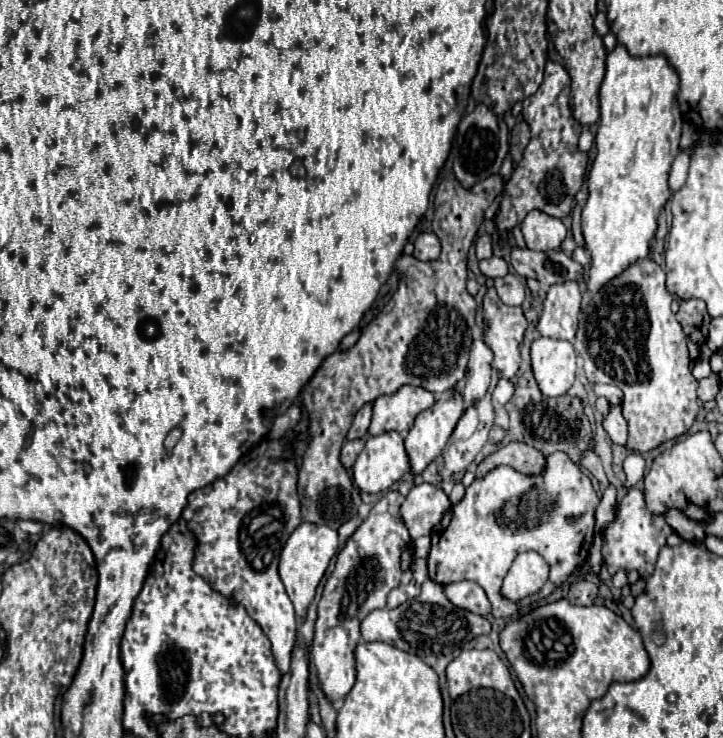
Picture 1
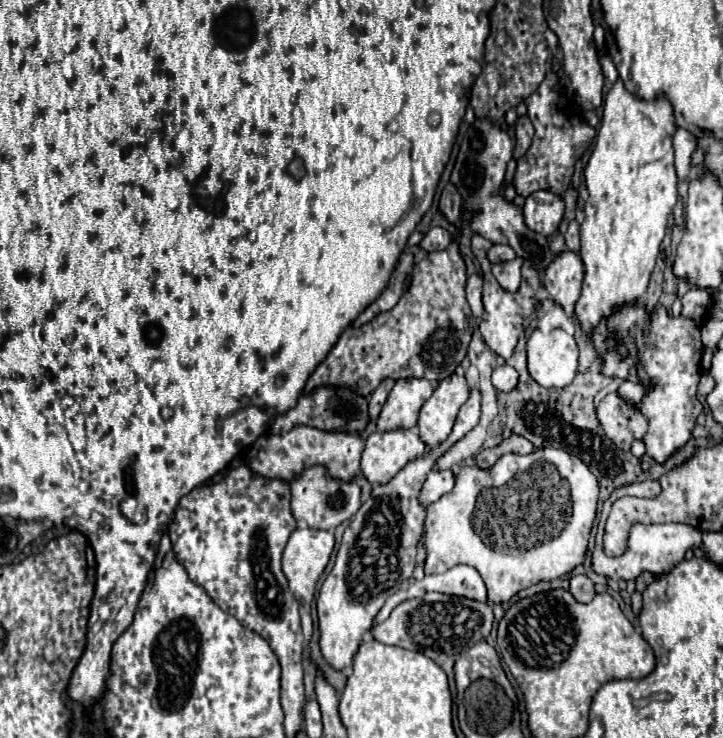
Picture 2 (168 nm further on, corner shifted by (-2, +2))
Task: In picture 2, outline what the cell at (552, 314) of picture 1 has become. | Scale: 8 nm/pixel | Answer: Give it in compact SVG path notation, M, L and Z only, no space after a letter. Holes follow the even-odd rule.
M571 250L555 254L551 264L543 272L543 286L569 316L573 316L573 306L575 300L579 298L581 284L583 284L583 260Z

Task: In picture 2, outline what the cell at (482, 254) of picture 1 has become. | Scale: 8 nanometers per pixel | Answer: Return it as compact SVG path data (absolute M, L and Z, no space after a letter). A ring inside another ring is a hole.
M473 236L473 244L471 244L471 250L473 254L477 256L479 264L481 264L481 270L483 270L483 280L485 280L485 290L483 290L483 304L485 304L485 312L483 312L483 318L479 322L479 332L485 340L485 344L501 358L509 358L517 346L517 340L523 332L523 320L525 316L531 316L533 312L537 312L539 308L539 300L535 298L535 292L539 290L541 286L541 280L539 280L539 270L533 268L531 262L525 262L523 264L523 282L519 286L517 292L507 292L499 286L499 282L493 278L491 274L491 264L487 260L487 250L491 248L493 244L489 240L485 240L483 236Z

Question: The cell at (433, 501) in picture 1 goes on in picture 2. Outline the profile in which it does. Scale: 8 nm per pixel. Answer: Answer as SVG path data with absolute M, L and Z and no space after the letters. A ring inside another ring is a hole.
M431 470L431 474L427 476L425 484L423 484L423 490L421 490L421 504L423 506L429 506L431 502L439 500L443 494L447 494L451 488L453 488L453 472L451 470Z

